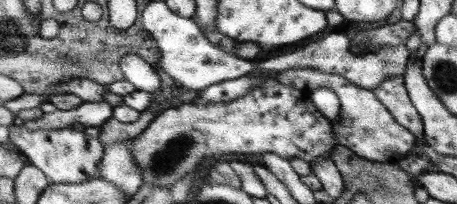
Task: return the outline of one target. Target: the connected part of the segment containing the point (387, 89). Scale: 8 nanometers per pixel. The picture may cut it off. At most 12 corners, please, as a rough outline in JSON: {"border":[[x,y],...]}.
{"border":[[387,76],[372,91],[416,138],[424,123],[404,87]]}

